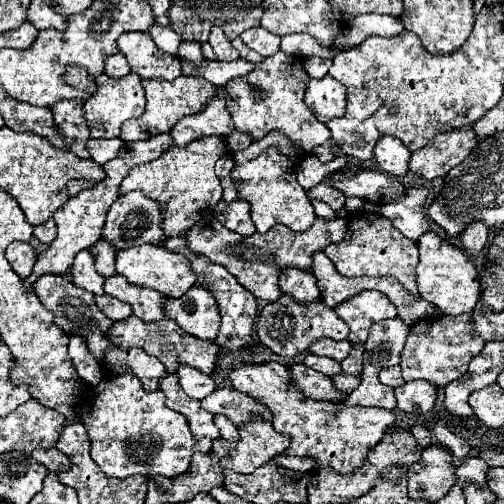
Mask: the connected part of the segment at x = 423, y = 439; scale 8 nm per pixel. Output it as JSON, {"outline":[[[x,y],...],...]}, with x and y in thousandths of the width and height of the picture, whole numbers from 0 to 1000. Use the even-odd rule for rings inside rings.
{"outline":[[[823,841],[823,845],[815,849],[815,861],[827,869],[827,877],[831,877],[839,889],[847,889],[847,885],[855,881],[855,853],[851,853],[843,841]]]}

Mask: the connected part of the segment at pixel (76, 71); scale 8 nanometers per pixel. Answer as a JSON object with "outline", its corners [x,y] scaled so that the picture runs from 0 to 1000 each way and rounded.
{"outline":[[[137,131],[137,139],[129,143],[129,163],[133,167],[145,167],[145,175],[157,175],[157,179],[169,179],[177,187],[188,187],[192,171],[188,171],[188,159],[177,155],[173,139],[161,139],[153,131]]]}

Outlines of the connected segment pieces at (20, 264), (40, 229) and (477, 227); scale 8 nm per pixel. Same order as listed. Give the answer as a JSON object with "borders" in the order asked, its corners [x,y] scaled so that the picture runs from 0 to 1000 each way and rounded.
{"borders":[[[[26,480],[14,488],[14,516],[22,524],[22,532],[42,548],[54,552],[65,536],[65,524],[73,516],[69,496],[62,492],[62,484],[54,480]]],[[[105,433],[101,437],[93,437],[89,444],[81,444],[81,448],[69,448],[69,472],[77,476],[77,480],[85,480],[85,484],[101,484],[105,476],[109,476],[109,440],[105,440]]],[[[935,440],[915,464],[915,480],[935,508],[946,508],[950,500],[958,500],[966,472],[970,472],[970,452],[958,440]]]]}

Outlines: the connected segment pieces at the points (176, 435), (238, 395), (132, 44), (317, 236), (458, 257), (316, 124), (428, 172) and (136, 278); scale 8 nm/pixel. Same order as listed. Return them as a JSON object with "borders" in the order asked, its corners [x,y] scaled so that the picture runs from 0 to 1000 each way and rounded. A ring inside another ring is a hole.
{"borders":[[[[240,742],[196,758],[173,786],[161,837],[181,877],[181,909],[224,948],[252,948],[268,940],[347,948],[375,929],[387,897],[419,893],[419,873],[387,873],[371,833],[327,806],[319,774],[288,778],[264,742]]],[[[431,770],[415,790],[399,794],[399,806],[419,821],[450,825],[466,845],[490,841],[502,829],[542,833],[542,821],[526,806],[462,770]]],[[[248,63],[232,79],[236,99],[248,107],[264,143],[300,159],[347,159],[359,151],[359,119],[312,95],[304,75],[288,63]]],[[[407,433],[407,437],[395,437],[371,460],[371,484],[383,500],[407,504],[419,520],[446,528],[482,571],[490,571],[498,583],[506,583],[506,591],[546,599],[558,587],[558,571],[550,567],[554,540],[565,528],[613,536],[621,500],[645,496],[645,488],[653,488],[661,480],[677,480],[685,468],[685,456],[688,456],[688,448],[685,448],[681,433],[665,433],[665,437],[629,433],[625,444],[605,460],[581,460],[569,448],[550,444],[530,464],[502,464],[502,468],[486,472],[486,468],[474,468],[474,464],[450,456],[446,448],[438,448],[438,440],[431,440],[427,433]]],[[[843,460],[831,472],[831,524],[827,524],[827,563],[831,583],[847,599],[863,603],[879,623],[911,627],[919,619],[935,619],[950,595],[950,552],[942,524],[919,496],[891,484],[863,460]]],[[[550,103],[534,115],[522,115],[522,123],[514,123],[498,147],[470,155],[446,171],[454,190],[454,222],[462,226],[466,254],[498,262],[502,278],[518,278],[538,258],[562,258],[573,278],[597,290],[605,302],[617,302],[625,290],[649,282],[653,254],[637,246],[601,202],[609,163],[613,151],[601,135],[597,111]],[[498,167],[518,179],[514,190],[506,190],[506,183],[494,175]]],[[[915,250],[915,258],[867,266],[859,282],[815,306],[812,337],[847,357],[883,349],[899,329],[915,325],[935,306],[946,282],[950,274],[935,250]]],[[[304,484],[264,488],[264,492],[232,500],[232,544],[248,548],[252,560],[260,560],[268,567],[304,571],[331,591],[363,587],[375,575],[375,567],[383,567],[391,560],[391,544],[383,540],[375,516],[363,504],[335,500],[323,488],[304,488]]]]}

